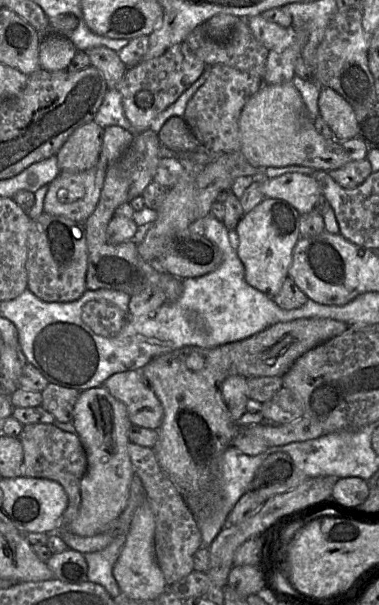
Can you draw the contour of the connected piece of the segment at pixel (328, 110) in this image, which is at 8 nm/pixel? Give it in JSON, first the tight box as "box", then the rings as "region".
{"box":[318,87,358,142],"region":[[[322,87],[318,99],[319,115],[341,142],[358,136],[358,124],[353,107],[336,91]]]}

